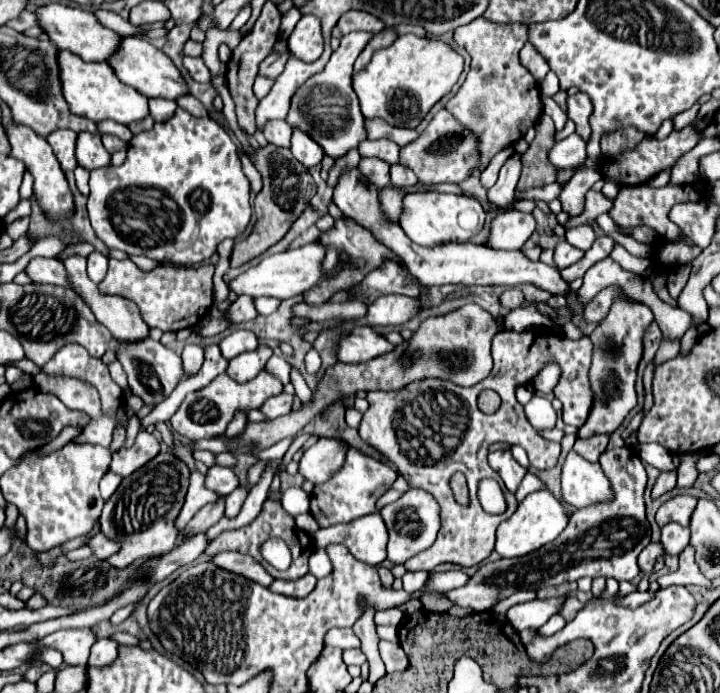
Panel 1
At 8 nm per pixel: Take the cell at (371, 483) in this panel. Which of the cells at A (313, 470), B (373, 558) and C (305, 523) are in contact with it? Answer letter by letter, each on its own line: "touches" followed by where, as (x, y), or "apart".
A: touches (335, 470)
B: touches (350, 521)
C: touches (315, 519)

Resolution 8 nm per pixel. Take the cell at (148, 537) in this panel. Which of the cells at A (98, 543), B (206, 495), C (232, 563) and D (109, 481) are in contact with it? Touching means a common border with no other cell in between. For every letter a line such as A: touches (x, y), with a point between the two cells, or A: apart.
A: touches (112, 538)
B: touches (183, 503)
C: apart
D: touches (115, 490)

